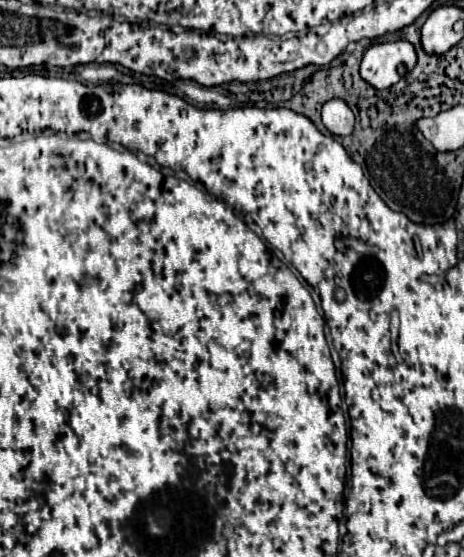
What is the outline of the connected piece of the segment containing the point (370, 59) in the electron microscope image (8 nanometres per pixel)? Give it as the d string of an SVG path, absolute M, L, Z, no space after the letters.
M401 39L401 41L393 41L393 43L377 43L377 45L371 45L363 55L361 77L375 89L387 89L387 87L399 83L403 73L409 73L415 65L417 65L417 53L409 41Z

